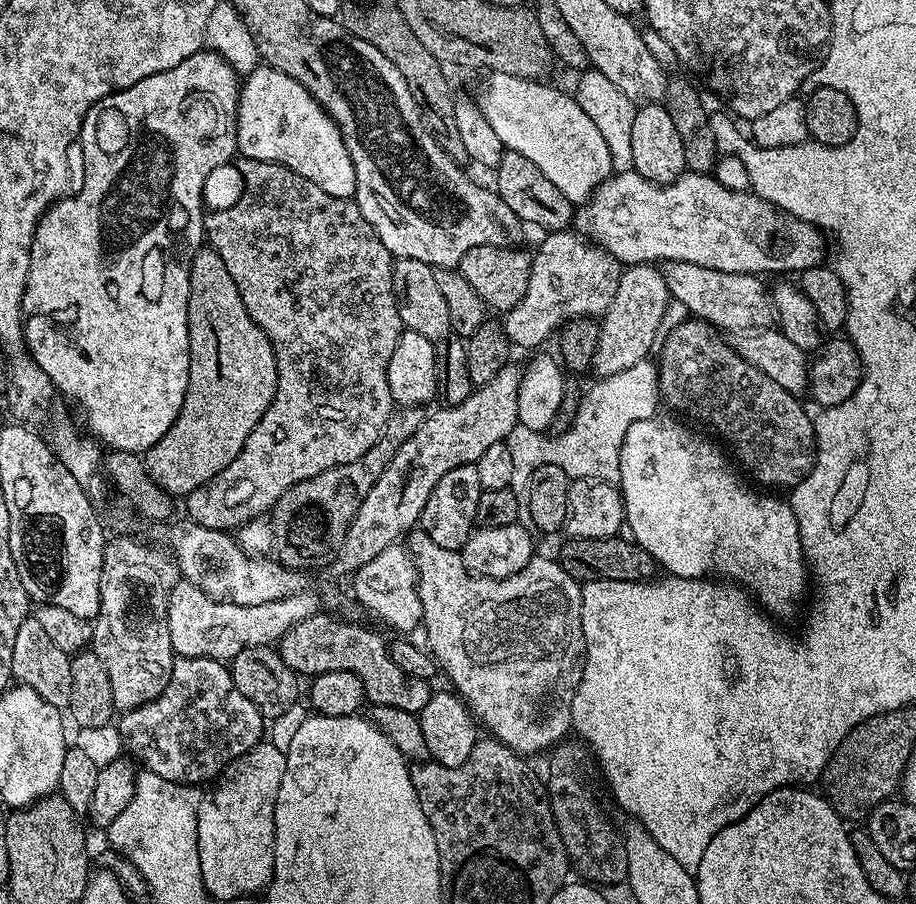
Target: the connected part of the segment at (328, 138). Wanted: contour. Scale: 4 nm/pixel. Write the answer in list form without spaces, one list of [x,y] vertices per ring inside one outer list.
[[[258,66],[247,73],[240,85],[240,100],[236,103],[236,151],[246,160],[265,160],[286,166],[294,170],[294,174],[310,178],[314,186],[322,186],[322,190],[326,190],[326,194],[334,194],[334,198],[351,200],[355,197],[354,162],[350,162],[350,150],[346,150],[346,142],[338,126],[302,85],[277,68]]]

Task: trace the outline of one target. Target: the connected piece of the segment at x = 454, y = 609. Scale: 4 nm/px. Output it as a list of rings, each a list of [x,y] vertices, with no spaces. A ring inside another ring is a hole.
[[[416,530],[411,533],[406,547],[412,554],[412,561],[416,563],[416,577],[418,578],[418,598],[422,598],[422,632],[428,635],[427,647],[433,656],[436,657],[437,665],[446,675],[452,679],[451,687],[467,702],[474,711],[475,717],[489,728],[495,739],[501,740],[508,748],[521,754],[528,752],[540,752],[551,749],[561,743],[564,736],[572,728],[572,707],[574,706],[574,694],[578,690],[578,682],[582,682],[582,670],[584,659],[588,657],[588,643],[582,634],[582,602],[580,601],[581,585],[555,560],[540,560],[533,558],[526,567],[518,570],[518,574],[510,574],[510,578],[495,580],[485,576],[474,576],[468,571],[464,564],[464,557],[460,552],[454,550],[442,550],[435,542],[424,533],[423,530]]]

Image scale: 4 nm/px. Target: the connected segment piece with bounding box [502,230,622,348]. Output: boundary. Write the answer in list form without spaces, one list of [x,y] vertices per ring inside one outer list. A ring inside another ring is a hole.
[[[572,230],[550,232],[543,238],[532,256],[530,282],[522,302],[502,316],[504,333],[515,347],[536,348],[569,320],[603,317],[618,294],[622,265],[604,248],[597,248]]]

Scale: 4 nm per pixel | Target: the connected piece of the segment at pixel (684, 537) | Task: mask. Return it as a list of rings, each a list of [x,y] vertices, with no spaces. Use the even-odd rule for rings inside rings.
[[[657,414],[646,418],[642,422],[634,422],[634,426],[630,426],[630,430],[626,432],[626,438],[622,444],[618,487],[621,496],[624,497],[624,518],[627,531],[632,531],[629,532],[631,539],[647,549],[648,553],[655,558],[657,565],[659,565],[667,575],[681,576],[682,578],[690,578],[691,580],[699,578],[727,578],[729,581],[735,582],[739,587],[751,593],[755,603],[759,605],[769,617],[775,618],[780,622],[785,622],[784,620],[790,619],[791,616],[799,610],[800,603],[804,600],[804,587],[806,587],[807,584],[809,587],[810,584],[810,572],[806,567],[804,547],[800,541],[798,518],[794,514],[791,503],[789,503],[787,499],[779,500],[779,498],[776,497],[779,495],[769,494],[767,491],[757,490],[755,487],[752,487],[753,489],[747,488],[747,486],[744,485],[745,477],[737,471],[733,461],[726,455],[725,449],[721,447],[715,439],[712,439],[713,441],[707,440],[706,437],[699,436],[696,432],[691,432],[691,430],[687,428],[689,425],[681,422],[675,415],[667,415],[668,416]]]

